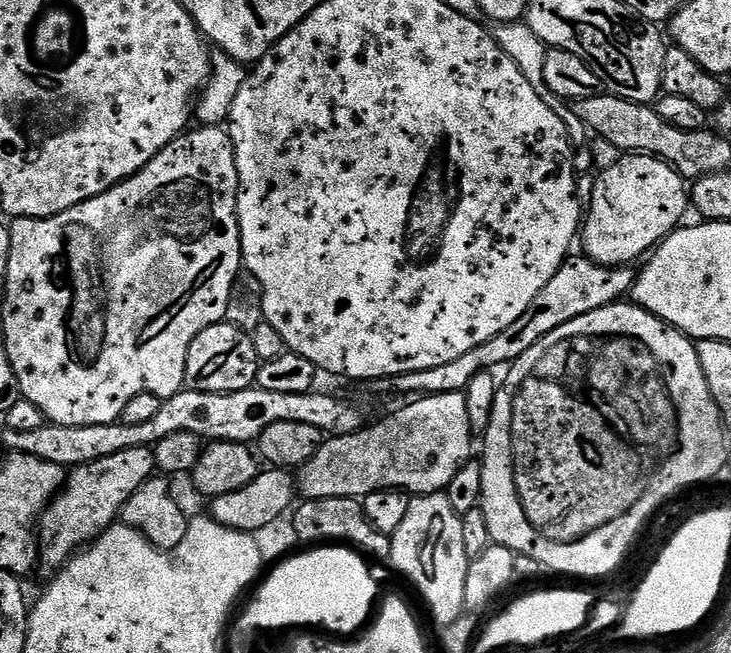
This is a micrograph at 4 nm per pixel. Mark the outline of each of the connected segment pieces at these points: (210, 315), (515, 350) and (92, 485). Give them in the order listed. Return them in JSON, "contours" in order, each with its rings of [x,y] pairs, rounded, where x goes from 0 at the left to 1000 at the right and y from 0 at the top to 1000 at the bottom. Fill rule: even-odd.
{"contours":[[[[268,193],[268,198],[265,196],[241,208],[238,217],[233,217],[216,236],[211,236],[211,242],[205,242],[205,248],[200,248],[200,254],[194,254],[194,260],[189,260],[178,273],[172,273],[164,282],[156,283],[150,291],[145,291],[140,297],[134,297],[129,303],[123,303],[118,309],[112,309],[107,315],[101,315],[78,331],[66,331],[60,337],[22,334],[15,338],[14,413],[8,426],[8,456],[3,462],[3,472],[5,472],[5,496],[3,496],[3,505],[8,511],[8,542],[14,542],[14,560],[19,560],[19,573],[25,579],[29,608],[41,616],[47,616],[47,622],[52,622],[52,628],[57,628],[62,645],[73,649],[83,649],[85,652],[156,649],[168,639],[170,629],[172,628],[172,616],[178,616],[178,609],[183,609],[189,603],[204,600],[215,606],[222,616],[233,611],[234,606],[244,603],[253,593],[254,542],[260,542],[260,530],[265,524],[265,518],[271,518],[271,511],[276,511],[276,505],[282,505],[287,499],[300,496],[306,490],[309,469],[315,462],[315,444],[320,438],[320,426],[331,415],[328,348],[326,346],[326,328],[323,326],[323,305],[326,303],[323,227],[319,224],[317,214],[312,210],[311,201],[305,194]]],[[[798,389],[778,391],[774,403],[741,438],[741,450],[725,462],[720,481],[692,499],[687,511],[676,511],[670,524],[659,524],[659,530],[648,530],[632,548],[621,548],[621,554],[610,554],[605,560],[592,560],[590,567],[566,567],[561,573],[534,576],[529,582],[510,582],[506,594],[514,600],[549,600],[553,609],[573,609],[577,606],[598,606],[617,600],[633,600],[654,579],[654,573],[673,570],[683,557],[699,559],[700,553],[720,542],[725,530],[731,530],[752,505],[763,505],[763,499],[774,499],[785,487],[796,487],[796,481],[807,481],[813,475],[824,475],[829,469],[852,461],[863,449],[873,421],[871,412],[865,407],[841,410],[824,407]]],[[[207,685],[167,689],[167,695],[150,695],[150,701],[97,718],[90,740],[52,796],[52,821],[59,833],[53,856],[62,858],[71,873],[92,864],[100,847],[160,801],[166,778],[213,721],[213,700]]]]}

